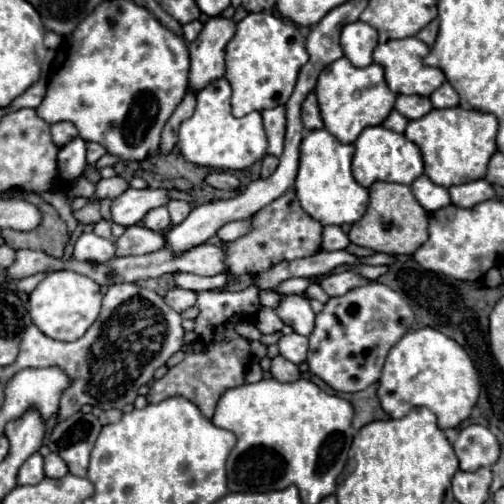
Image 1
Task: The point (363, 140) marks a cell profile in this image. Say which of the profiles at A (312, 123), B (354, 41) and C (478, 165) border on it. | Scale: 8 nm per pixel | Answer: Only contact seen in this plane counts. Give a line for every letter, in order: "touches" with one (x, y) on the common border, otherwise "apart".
A: apart
B: apart
C: touches (419, 150)

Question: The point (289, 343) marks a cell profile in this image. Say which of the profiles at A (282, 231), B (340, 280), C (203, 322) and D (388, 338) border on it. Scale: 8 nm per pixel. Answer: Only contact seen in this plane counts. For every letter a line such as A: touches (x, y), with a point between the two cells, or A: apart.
A: apart
B: apart
C: apart
D: touches (307, 348)

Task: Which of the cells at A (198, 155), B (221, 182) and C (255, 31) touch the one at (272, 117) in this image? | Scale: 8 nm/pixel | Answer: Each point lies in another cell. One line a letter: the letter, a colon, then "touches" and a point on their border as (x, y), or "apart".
A: touches (264, 132)
B: apart
C: touches (273, 108)

